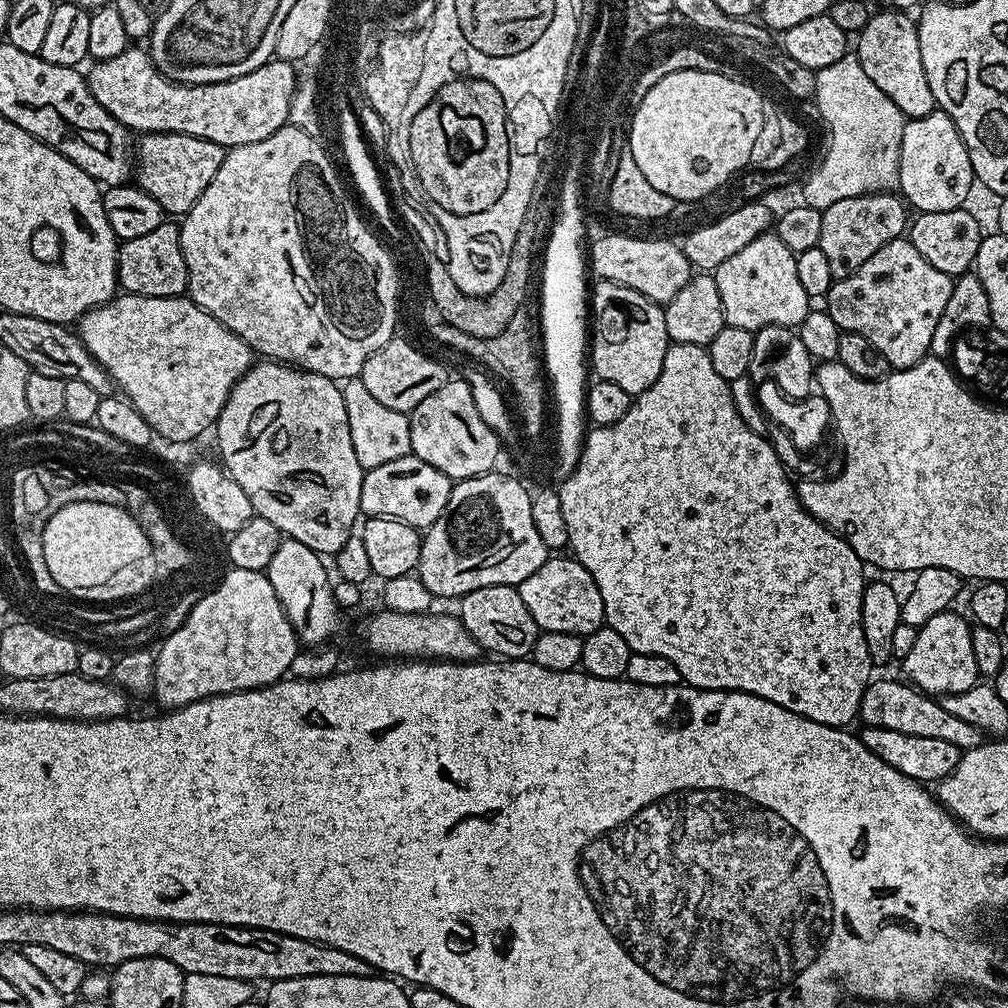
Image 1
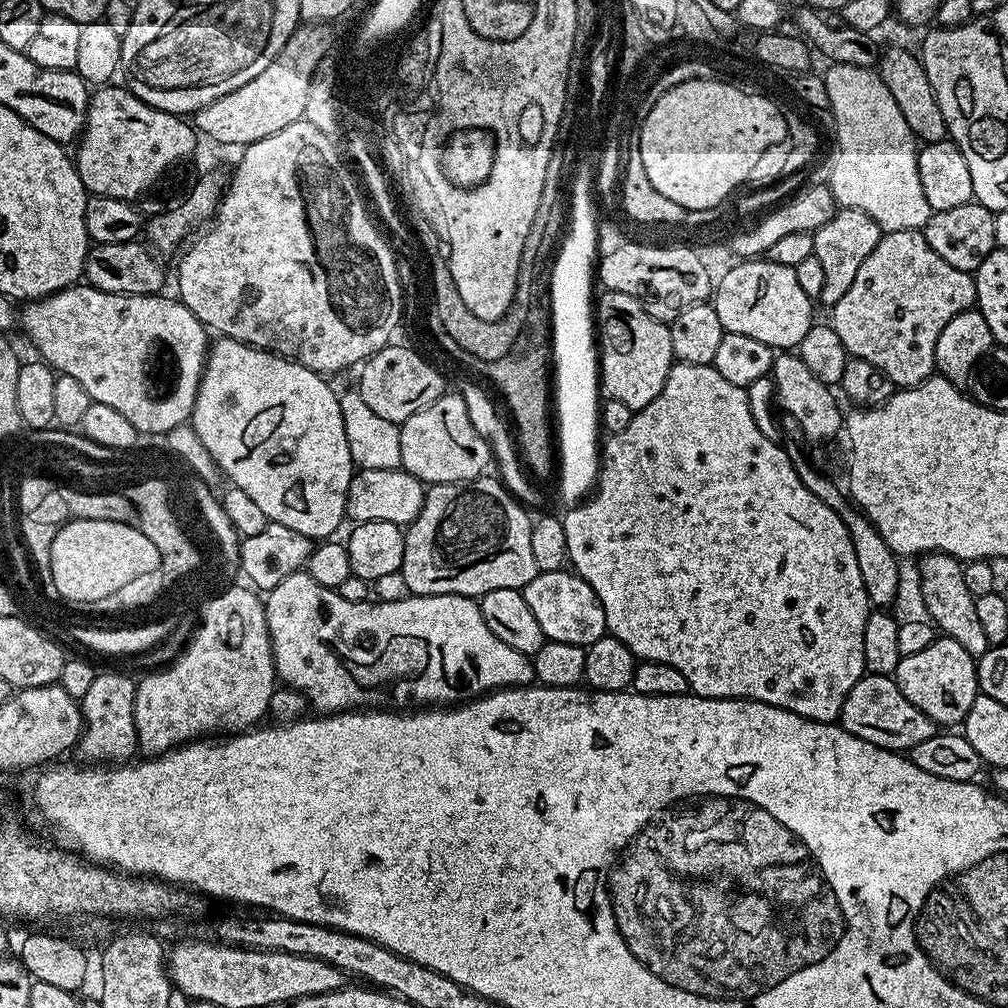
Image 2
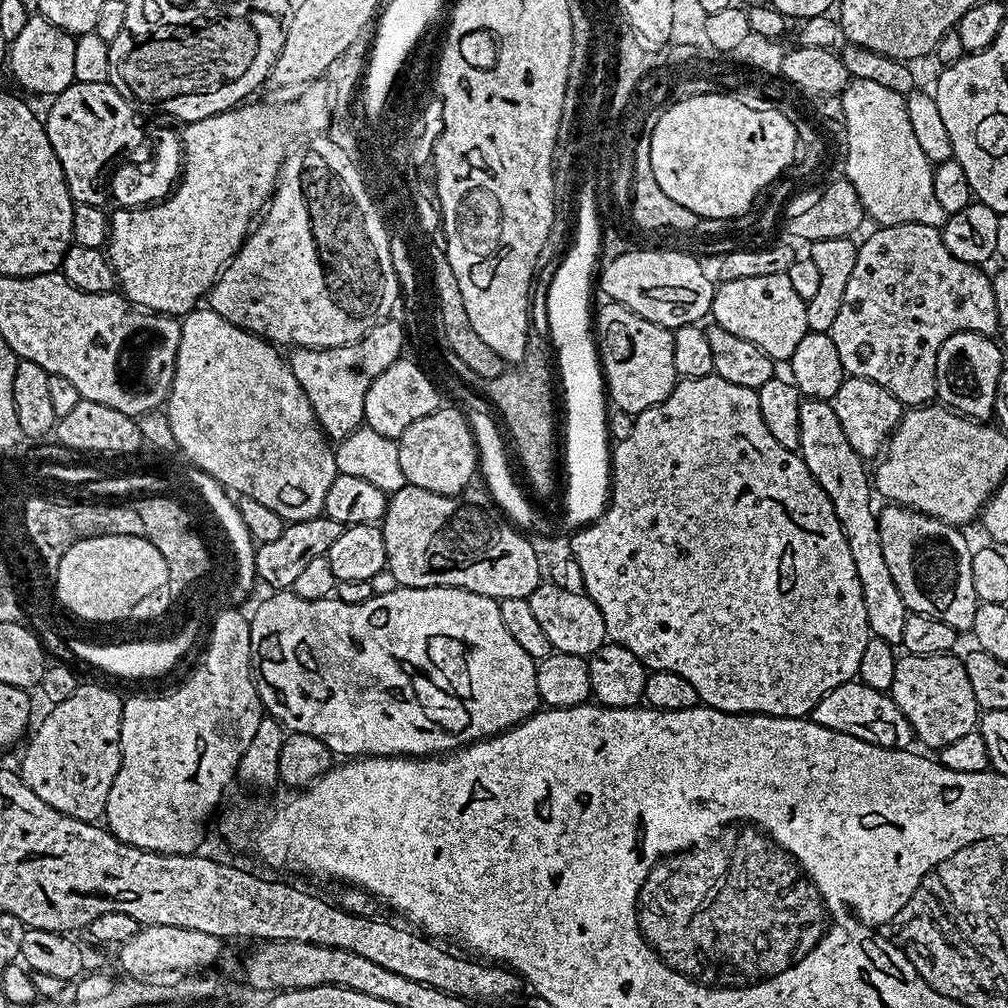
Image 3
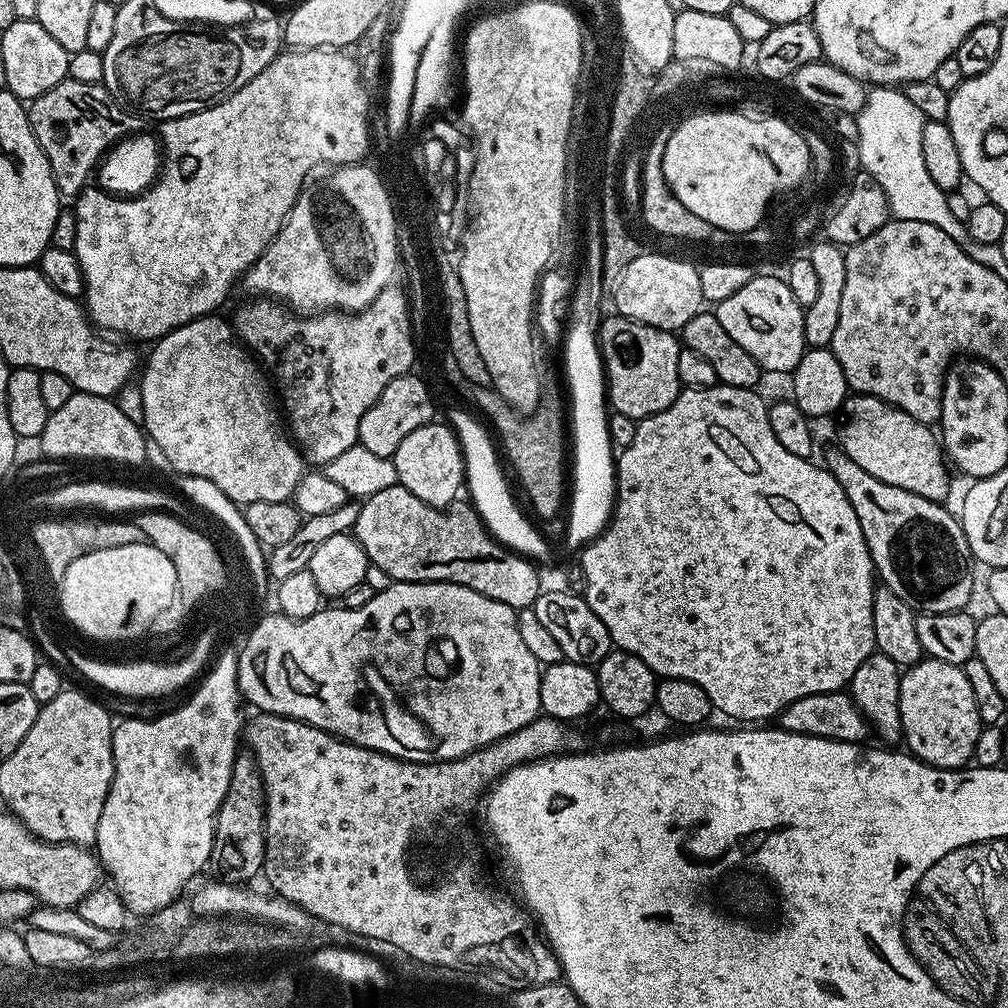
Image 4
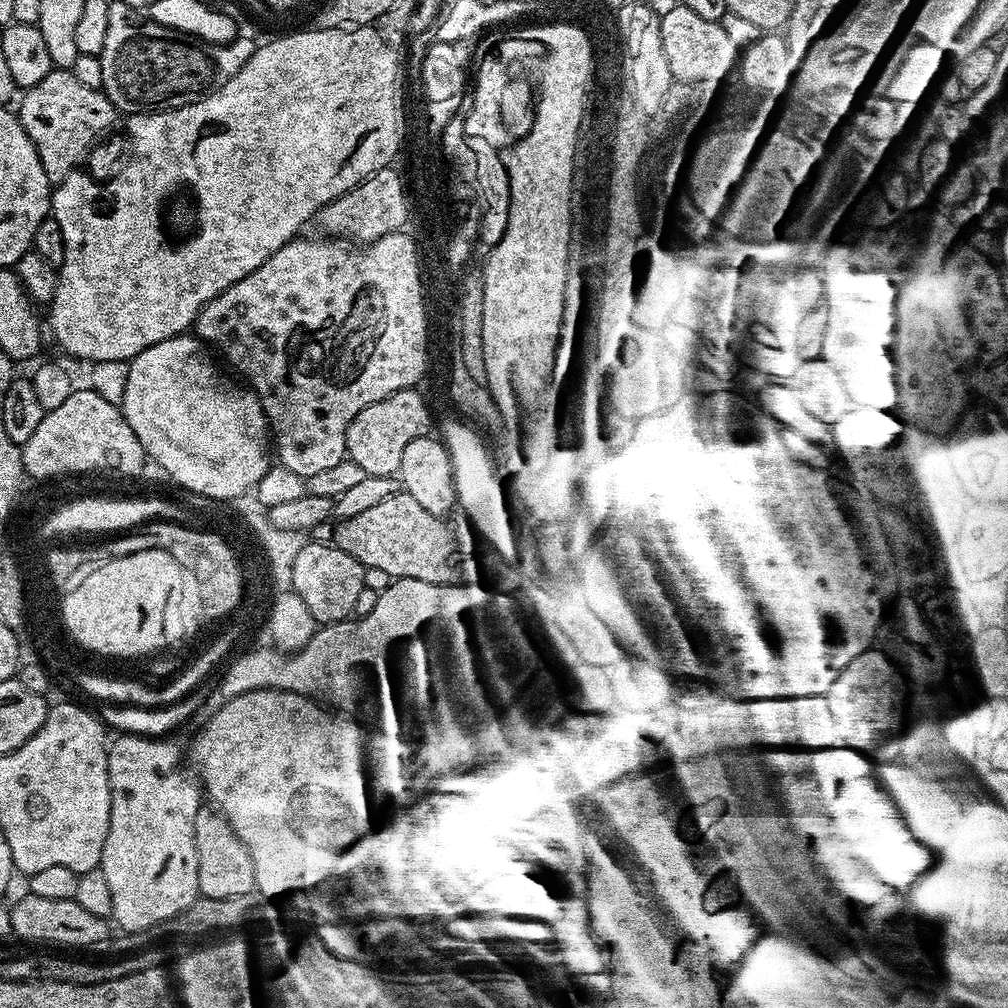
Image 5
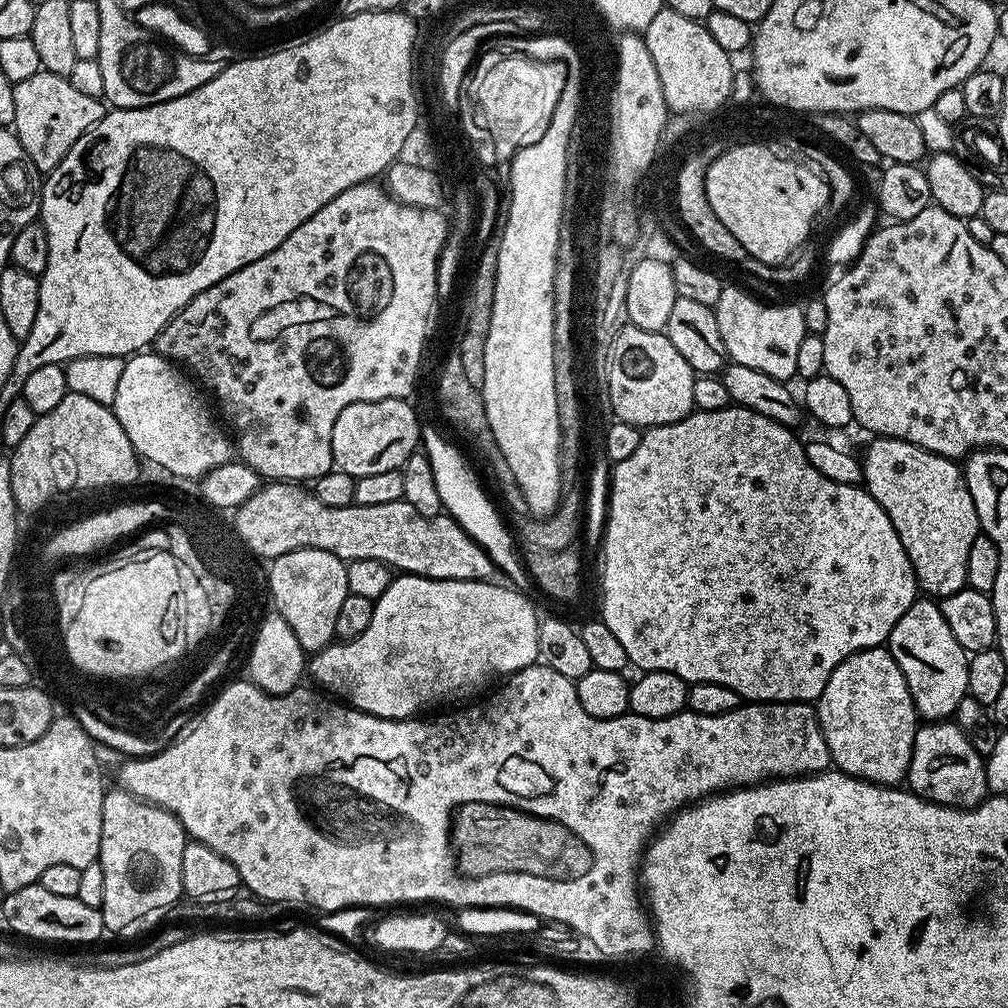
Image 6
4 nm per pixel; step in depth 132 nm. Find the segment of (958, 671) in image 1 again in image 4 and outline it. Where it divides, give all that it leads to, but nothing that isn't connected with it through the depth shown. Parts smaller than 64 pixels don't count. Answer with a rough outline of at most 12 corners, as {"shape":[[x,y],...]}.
{"shape":[[961,665],[905,667],[903,743],[935,768],[964,768],[982,725]]}

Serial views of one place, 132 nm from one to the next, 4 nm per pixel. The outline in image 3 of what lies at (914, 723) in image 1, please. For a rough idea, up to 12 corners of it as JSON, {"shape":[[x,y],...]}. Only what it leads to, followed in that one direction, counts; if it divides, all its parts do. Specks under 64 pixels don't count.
{"shape":[[858,678],[834,686],[810,718],[874,746],[908,750],[910,722]]}

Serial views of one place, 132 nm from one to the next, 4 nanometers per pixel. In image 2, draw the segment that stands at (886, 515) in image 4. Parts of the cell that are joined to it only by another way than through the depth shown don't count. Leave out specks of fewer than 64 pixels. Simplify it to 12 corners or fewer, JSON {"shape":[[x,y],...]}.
{"shape":[[923,555],[920,596],[943,635],[989,648],[961,561]]}

